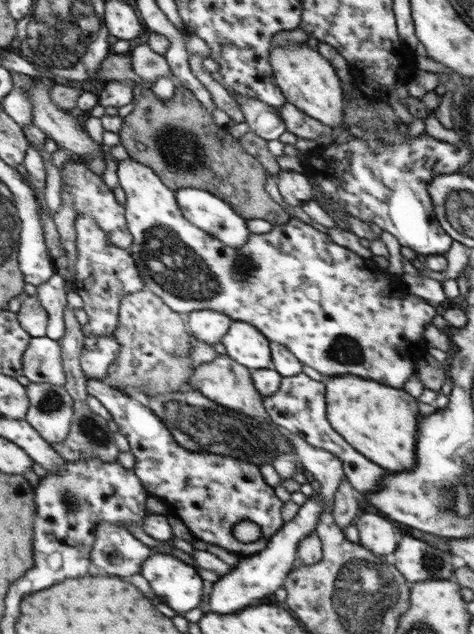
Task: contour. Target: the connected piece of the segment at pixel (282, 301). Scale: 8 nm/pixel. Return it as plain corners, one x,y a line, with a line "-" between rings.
128,157
126,160
117,163
116,173
118,182
125,192
127,223
134,237
134,244
130,248
132,257
135,258
136,265
139,266
140,273
143,276
144,282
147,284
147,288
160,296
176,312
187,316
187,314
194,311
204,309
217,310
218,312
227,314
234,321
244,321
259,328
268,337
269,341
285,344
304,365
314,368
321,374
326,374
330,377
334,375
354,374
364,379
375,380
378,384
391,385
392,388
397,389
402,389
404,383
412,376
414,362
418,360
418,354
426,354
427,348
426,342
422,340
422,330
436,316
434,306
429,305
423,297
410,294
409,292
406,294
403,291
396,290
390,292
386,288
388,281
385,278
376,278
378,271
371,264
365,262
366,253
352,252
352,250
336,244
327,233
319,232
314,226
305,224
300,219
291,219
286,224
280,223
272,227
268,233
253,234
242,248
234,248
222,242
220,238
212,236
209,232
192,224
192,221
188,220
184,216
183,210
180,209
175,192
164,184
163,179
154,169
149,168
144,163
140,163
138,160
134,160
134,158

